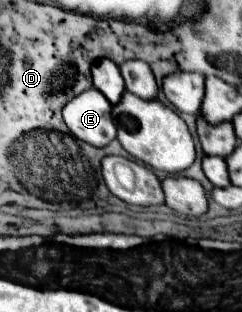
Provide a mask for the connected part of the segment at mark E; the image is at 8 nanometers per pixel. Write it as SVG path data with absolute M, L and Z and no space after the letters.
M95 88L73 98L63 108L63 118L79 140L99 148L117 136L117 128L111 120L111 102Z

